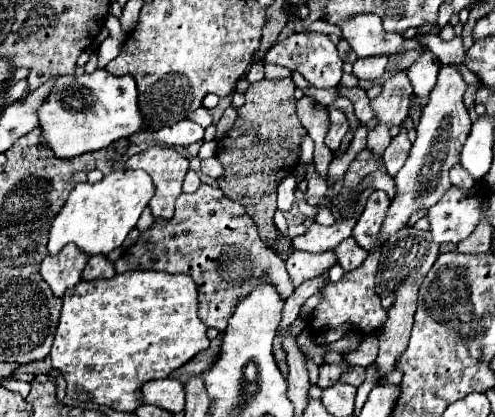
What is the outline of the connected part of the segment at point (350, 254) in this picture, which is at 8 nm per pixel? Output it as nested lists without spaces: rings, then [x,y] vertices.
[[[352,237],[344,239],[336,249],[336,255],[338,255],[338,265],[348,273],[352,269],[358,269],[364,259],[368,257],[368,251],[364,251],[360,245],[356,245],[356,241]]]

